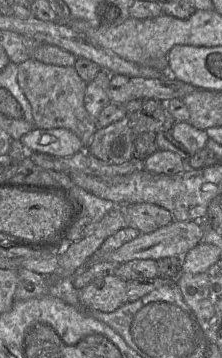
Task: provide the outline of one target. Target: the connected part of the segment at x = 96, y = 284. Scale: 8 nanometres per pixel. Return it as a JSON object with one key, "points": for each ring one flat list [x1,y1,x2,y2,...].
{"points":[[117,276,94,278,86,287,78,290,80,303,89,310,114,312,126,302,127,281]]}

